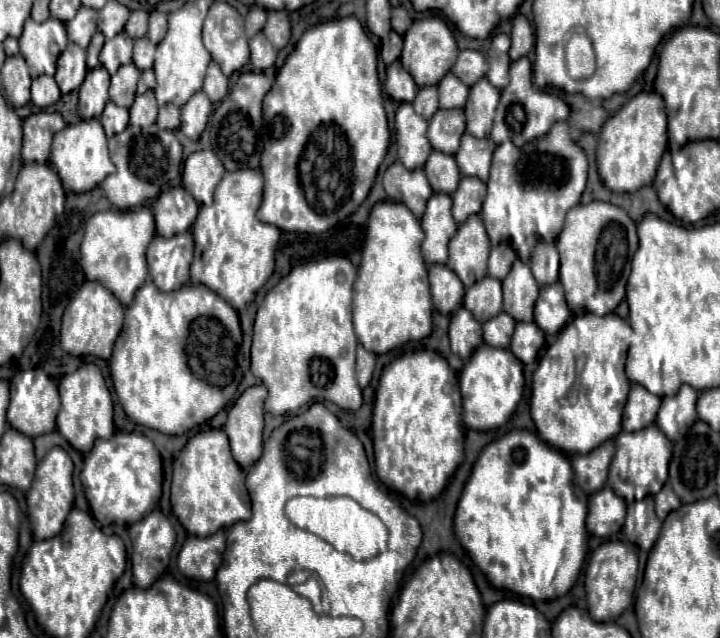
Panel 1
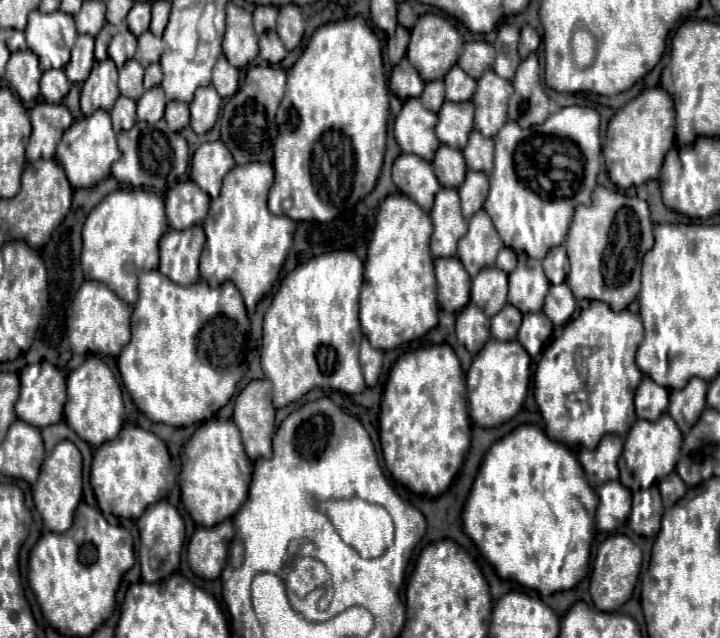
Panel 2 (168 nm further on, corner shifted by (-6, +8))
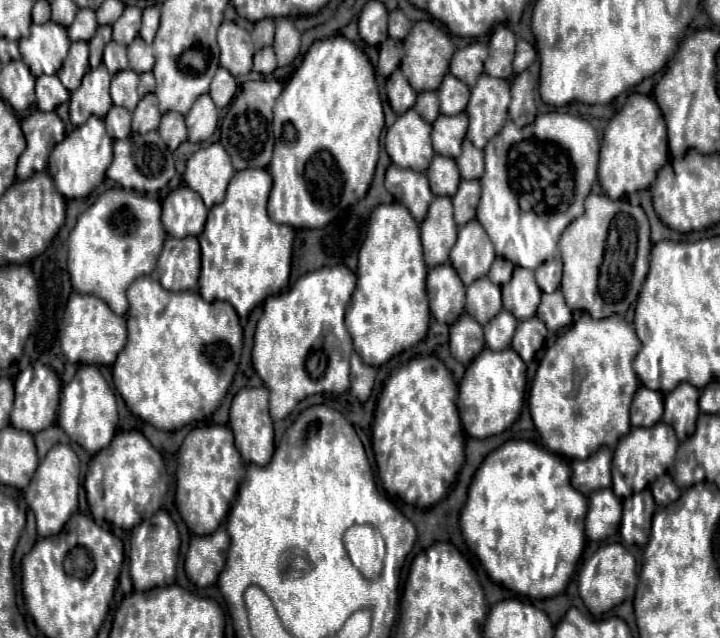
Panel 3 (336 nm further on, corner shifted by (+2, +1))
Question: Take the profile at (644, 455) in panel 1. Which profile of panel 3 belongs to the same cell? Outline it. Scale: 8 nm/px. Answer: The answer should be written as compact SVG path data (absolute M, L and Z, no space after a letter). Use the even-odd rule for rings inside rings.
M662 421L652 427L634 427L628 435L618 441L618 447L612 458L612 489L618 498L626 499L632 493L642 491L644 487L652 485L660 475L668 471L674 463L678 449L678 437L670 425Z

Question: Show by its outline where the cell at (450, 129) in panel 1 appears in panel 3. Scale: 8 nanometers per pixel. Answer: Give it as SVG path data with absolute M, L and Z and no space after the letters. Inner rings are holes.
M466 113L458 115L440 115L434 123L432 129L432 143L438 155L444 157L460 157L460 147L468 129L468 117Z

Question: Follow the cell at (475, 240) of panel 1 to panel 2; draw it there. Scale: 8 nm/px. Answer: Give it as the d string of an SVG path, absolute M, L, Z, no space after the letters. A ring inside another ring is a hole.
M480 210L468 220L468 232L458 242L458 260L474 278L482 268L494 266L500 246L502 242L492 220Z

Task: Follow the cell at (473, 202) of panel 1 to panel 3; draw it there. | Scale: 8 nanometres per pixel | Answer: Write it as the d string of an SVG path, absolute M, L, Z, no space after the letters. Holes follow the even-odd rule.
M460 181L456 195L452 197L454 205L454 221L458 227L466 225L476 217L476 205L480 199L480 183L478 181Z

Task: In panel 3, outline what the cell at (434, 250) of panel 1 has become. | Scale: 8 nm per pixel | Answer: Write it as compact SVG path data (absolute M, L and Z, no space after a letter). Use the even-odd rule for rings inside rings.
M436 197L430 205L428 217L420 225L424 261L428 267L448 263L448 253L456 243L458 227L452 219L452 203L448 197Z

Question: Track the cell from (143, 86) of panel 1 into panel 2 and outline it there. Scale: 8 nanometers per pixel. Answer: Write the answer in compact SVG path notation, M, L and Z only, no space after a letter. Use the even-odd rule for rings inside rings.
M152 64L146 68L146 74L144 74L144 88L152 88L152 86L158 86L162 82L162 70L158 64Z

